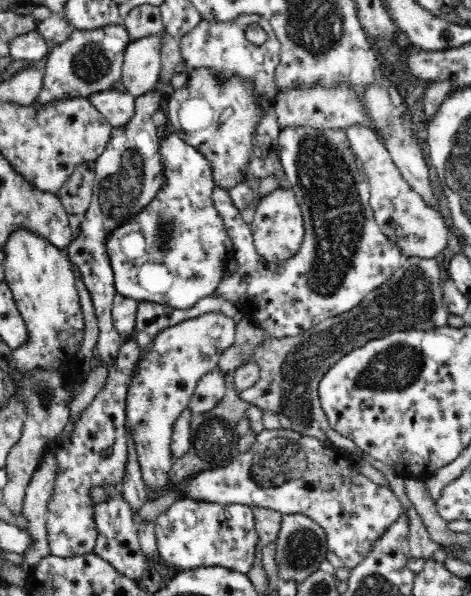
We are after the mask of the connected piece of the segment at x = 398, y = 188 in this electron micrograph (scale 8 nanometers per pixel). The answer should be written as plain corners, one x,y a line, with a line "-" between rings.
357,125
349,127
346,135
367,177
370,205
382,234
399,248
403,258
436,258
445,254
450,232
441,213
427,206
421,196
411,189
391,158
390,152
379,141
379,137
371,129

